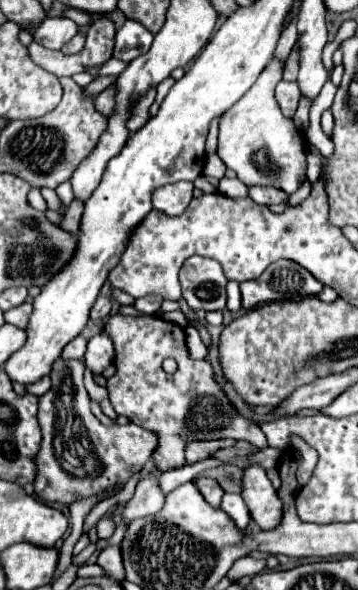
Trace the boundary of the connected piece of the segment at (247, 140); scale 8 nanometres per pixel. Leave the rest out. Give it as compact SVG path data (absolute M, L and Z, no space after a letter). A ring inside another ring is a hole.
M273 58L273 62L269 62L267 68L259 74L257 82L249 88L249 92L243 94L243 98L223 114L219 124L217 156L225 162L227 168L237 172L237 178L245 186L273 186L287 194L293 194L307 180L307 160L305 160L307 140L295 128L293 120L283 116L275 100L275 86L281 80L281 74L283 74L283 64L277 58ZM261 148L267 150L271 162L279 164L277 176L265 176L255 168L253 154L259 152Z

